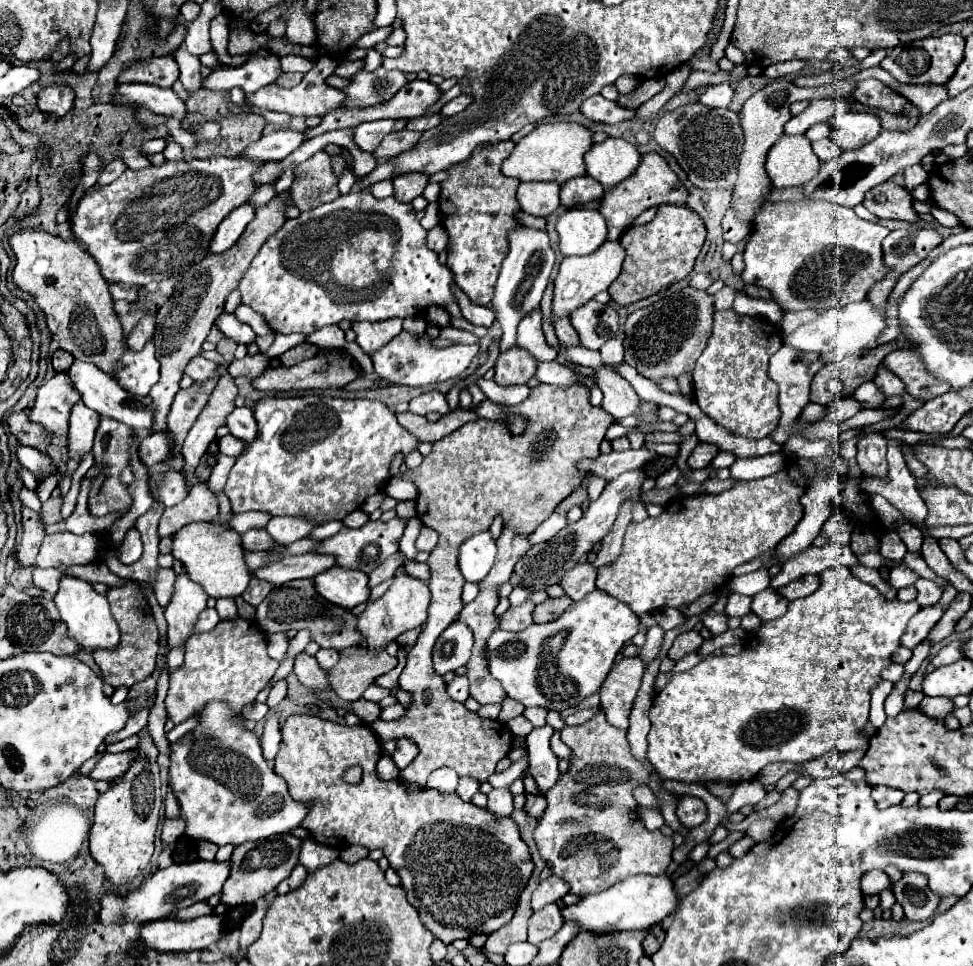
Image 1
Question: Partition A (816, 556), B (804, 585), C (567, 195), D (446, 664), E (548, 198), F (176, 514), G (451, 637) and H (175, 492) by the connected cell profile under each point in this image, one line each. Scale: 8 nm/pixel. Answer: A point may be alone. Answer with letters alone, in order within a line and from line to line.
A
B
C
D G
E
F
H

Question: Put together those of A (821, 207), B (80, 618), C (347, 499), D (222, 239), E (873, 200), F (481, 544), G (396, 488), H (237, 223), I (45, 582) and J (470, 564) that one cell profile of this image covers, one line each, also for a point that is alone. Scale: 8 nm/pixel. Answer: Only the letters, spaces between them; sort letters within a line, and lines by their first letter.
A
B
C
D H
E
F J
G
I

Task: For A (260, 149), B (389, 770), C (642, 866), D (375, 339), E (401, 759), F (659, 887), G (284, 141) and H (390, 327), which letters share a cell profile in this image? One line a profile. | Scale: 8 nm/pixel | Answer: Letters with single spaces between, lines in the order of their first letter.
A G
B
C
D H
E
F

